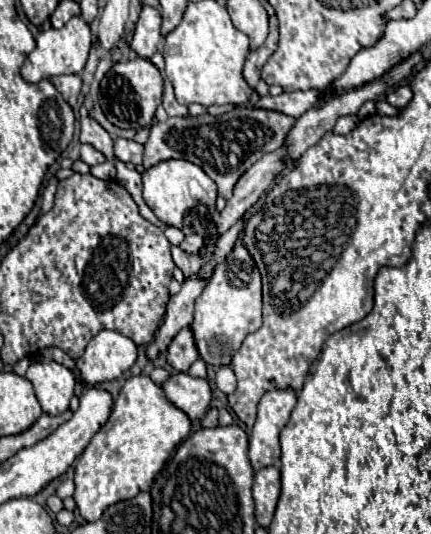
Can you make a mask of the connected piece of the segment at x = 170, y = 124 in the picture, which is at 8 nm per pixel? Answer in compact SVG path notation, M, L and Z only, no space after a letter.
M235 106L231 112L225 112L221 116L203 114L203 116L167 118L165 122L155 120L151 124L149 138L143 146L145 148L143 168L147 170L169 158L189 160L201 166L205 174L217 184L219 196L229 200L243 172L249 170L267 152L277 150L285 142L295 122L297 120L293 116L275 110L263 110L257 106Z

